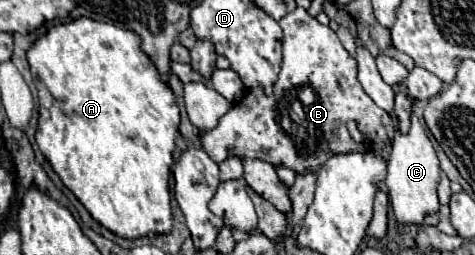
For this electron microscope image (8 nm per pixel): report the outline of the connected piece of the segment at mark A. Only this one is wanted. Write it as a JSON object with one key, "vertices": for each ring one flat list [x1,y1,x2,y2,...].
{"vertices":[[76,17,70,23,58,23,52,25,46,35,38,37,30,51,28,51,28,63,30,71,34,77,34,85,38,89,38,131,36,131,36,143,40,151,48,157,50,165,54,171,60,175,62,183,80,199,80,203,90,211,90,215,110,229,112,233,124,237,124,239,136,239,142,235,152,235,152,233,168,233,172,229,172,213,170,213,170,167,174,163,172,151,176,147,176,137,178,137,178,125,180,125,180,111,178,103,174,97,174,91,170,89,168,83,162,81,160,73,156,71,156,65,144,51,140,49,140,35,136,35,130,29,118,27,114,23,106,21,94,21,90,17]]}

